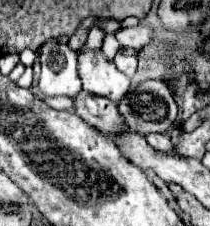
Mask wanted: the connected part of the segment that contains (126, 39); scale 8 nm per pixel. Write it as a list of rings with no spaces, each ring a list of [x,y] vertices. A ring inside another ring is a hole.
[[[139,23],[137,27],[117,31],[117,39],[125,49],[141,49],[151,41],[151,37],[153,37],[151,25],[143,25],[143,23]]]

